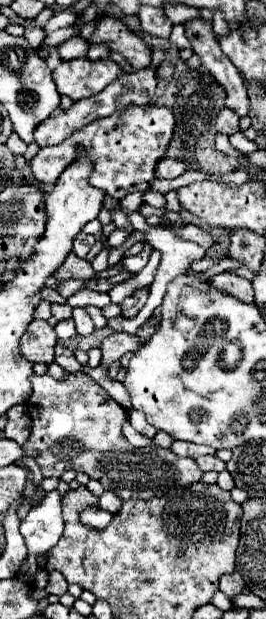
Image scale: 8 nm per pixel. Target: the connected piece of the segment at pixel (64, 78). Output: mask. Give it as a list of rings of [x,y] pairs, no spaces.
[[[77,57],[61,61],[61,65],[53,69],[59,95],[67,95],[71,101],[101,93],[103,87],[119,79],[119,75],[121,67],[111,57],[97,61],[91,61],[89,57]]]

